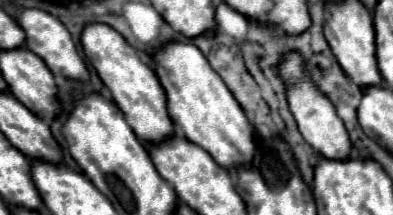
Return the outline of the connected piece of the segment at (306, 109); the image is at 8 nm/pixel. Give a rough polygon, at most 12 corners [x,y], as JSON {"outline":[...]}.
{"outline":[[298,53],[280,75],[290,111],[312,149],[350,159],[352,143],[332,103],[310,81]]}

